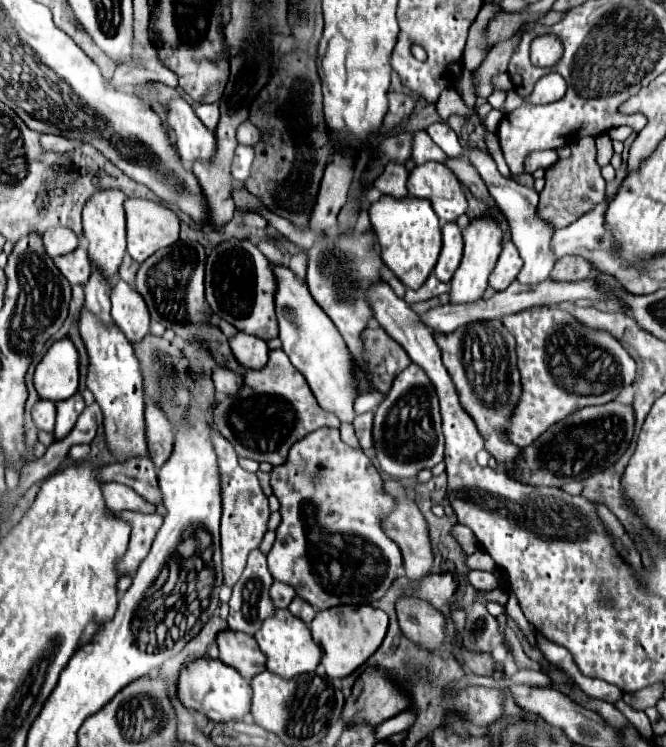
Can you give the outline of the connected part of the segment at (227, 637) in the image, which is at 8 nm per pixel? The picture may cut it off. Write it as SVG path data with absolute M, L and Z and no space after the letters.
M224 629L216 635L216 643L220 649L220 659L234 667L246 681L266 669L266 657L262 657L258 643L248 633L234 633L232 629Z

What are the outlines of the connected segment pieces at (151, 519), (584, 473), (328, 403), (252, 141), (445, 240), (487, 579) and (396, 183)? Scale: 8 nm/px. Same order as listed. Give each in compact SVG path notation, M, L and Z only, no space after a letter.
M122 511L120 513L126 521L132 525L132 535L130 535L130 545L126 555L118 561L120 573L134 573L140 565L140 561L146 557L150 551L150 545L162 527L162 517L158 513L154 515L144 515L144 513L132 513L132 511Z
M620 401L598 407L586 407L570 413L558 425L552 425L534 445L522 449L512 465L504 465L506 473L528 485L562 487L572 481L586 481L590 475L612 467L628 449L634 437L634 409Z
M274 265L270 269L276 277L276 315L280 323L282 349L290 363L306 377L318 405L324 411L334 413L340 421L352 423L356 417L354 399L358 397L358 379L354 375L352 353L346 349L342 335L320 305L310 297L308 285L288 265Z
M244 121L238 127L238 141L242 145L256 145L258 143L258 137L260 137L260 133L256 131L256 127L250 121Z
M446 223L442 227L442 251L434 267L434 275L442 283L448 283L454 271L458 269L460 259L462 259L462 231L458 229L456 223Z
M470 571L468 573L468 581L478 591L492 591L492 589L498 587L498 579L490 571Z
M388 163L384 173L374 181L374 187L382 193L382 195L392 195L392 197L406 197L406 181L408 181L408 171L404 169L404 165L398 163Z

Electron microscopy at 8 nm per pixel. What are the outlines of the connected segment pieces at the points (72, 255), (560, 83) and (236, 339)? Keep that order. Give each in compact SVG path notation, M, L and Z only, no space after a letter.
M80 245L78 249L74 249L62 257L56 257L54 263L72 285L84 285L92 271L92 263L90 263L90 257L88 257L88 251L84 245Z
M549 73L536 83L530 101L534 105L548 104L560 100L566 93L567 85L557 73Z
M236 333L230 337L230 349L244 369L262 369L268 361L266 341L248 333Z

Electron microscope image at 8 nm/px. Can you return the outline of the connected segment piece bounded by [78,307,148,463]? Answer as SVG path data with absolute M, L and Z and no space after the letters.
M86 307L80 311L78 331L88 351L88 375L86 387L94 393L102 413L104 431L112 453L122 463L130 457L148 457L146 435L144 435L144 393L142 393L142 373L138 369L138 359L134 357L134 347L114 325L102 325Z

